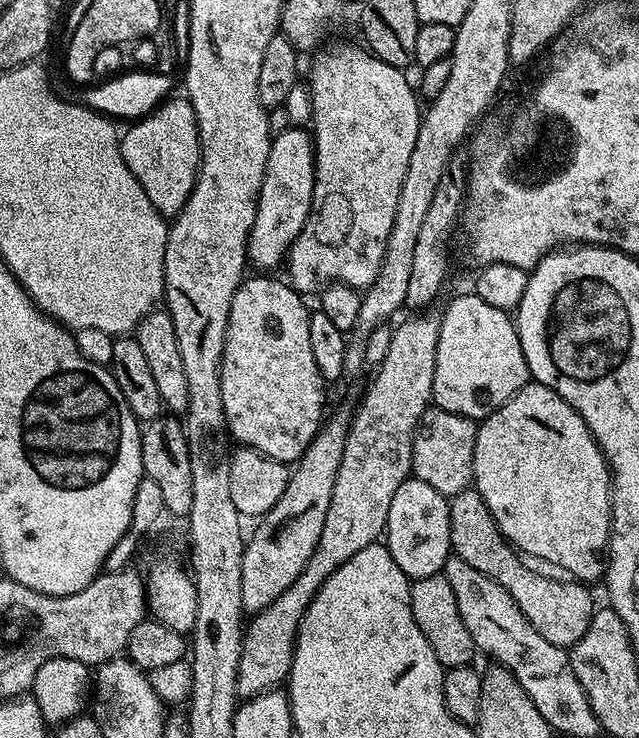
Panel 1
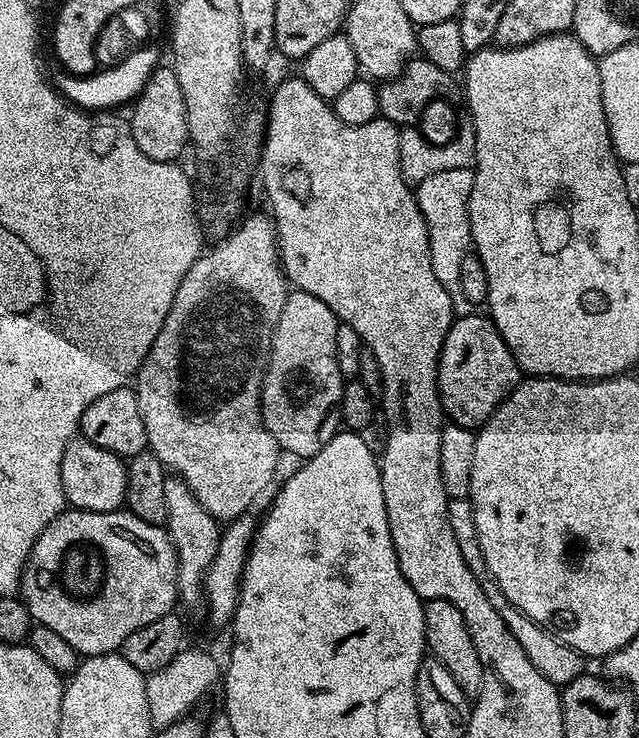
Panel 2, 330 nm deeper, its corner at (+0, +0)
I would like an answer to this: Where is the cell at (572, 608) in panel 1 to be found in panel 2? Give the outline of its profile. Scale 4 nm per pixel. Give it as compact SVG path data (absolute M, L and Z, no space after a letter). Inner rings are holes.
M449 499L448 521L450 522L450 530L454 530L454 542L458 542L458 550L462 554L470 574L474 574L474 578L478 578L478 586L482 586L482 594L486 594L490 606L494 606L494 610L498 610L498 615L501 616L502 622L506 622L510 634L514 634L514 638L518 638L522 650L526 650L526 658L530 658L530 662L534 662L535 668L545 678L550 678L550 682L557 686L569 684L574 682L574 678L585 675L585 657L572 649L570 645L565 644L564 641L559 640L553 632L547 632L541 624L535 624L529 616L519 612L508 601L506 594L502 594L502 590L496 585L496 579L488 572L486 558L482 554L482 546L478 542L478 530L474 526L474 510L471 500Z

